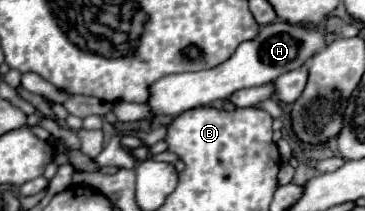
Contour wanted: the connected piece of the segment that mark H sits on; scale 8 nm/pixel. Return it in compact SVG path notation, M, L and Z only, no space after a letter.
M283 20L271 22L259 28L259 36L255 40L245 40L243 44L239 44L239 48L223 64L217 64L215 68L209 70L171 74L157 80L151 86L151 98L147 104L151 106L153 114L179 116L185 110L225 100L235 90L273 82L283 72L291 72L295 68L305 66L309 58L313 58L319 50L325 48L325 44L327 44L325 36L317 26L289 24Z

